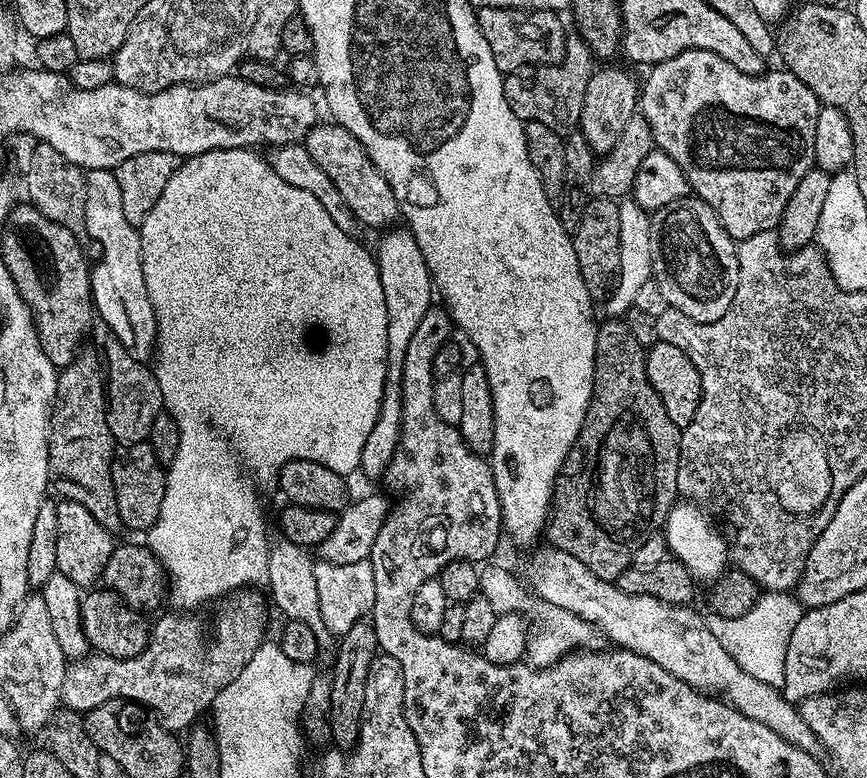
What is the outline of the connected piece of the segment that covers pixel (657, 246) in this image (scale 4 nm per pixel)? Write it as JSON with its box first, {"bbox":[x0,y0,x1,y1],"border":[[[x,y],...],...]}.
{"bbox":[650,194,738,324],"border":[[[695,194],[679,196],[674,202],[657,208],[651,213],[650,254],[652,255],[652,279],[658,290],[662,290],[669,308],[682,310],[686,318],[694,318],[694,322],[709,324],[726,310],[730,310],[730,302],[734,302],[734,294],[738,290],[738,254],[737,241],[724,229],[716,216],[716,211]]]}

